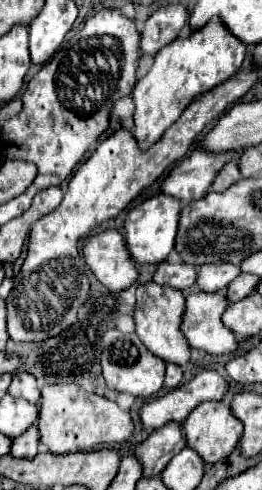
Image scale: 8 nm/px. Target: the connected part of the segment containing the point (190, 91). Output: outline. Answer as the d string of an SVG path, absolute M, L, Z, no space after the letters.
M212 18L204 28L192 32L188 38L176 38L154 56L148 74L134 86L134 138L140 150L148 150L170 128L184 108L200 94L216 88L232 78L246 58L246 46L234 38L222 20Z

